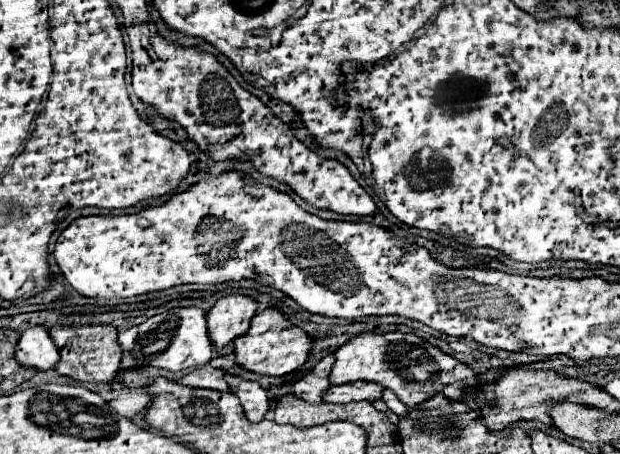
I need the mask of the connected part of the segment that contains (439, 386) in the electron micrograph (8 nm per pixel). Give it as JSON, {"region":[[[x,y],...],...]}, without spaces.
{"region":[[[399,330],[387,334],[361,332],[351,340],[347,340],[343,346],[339,346],[333,352],[333,356],[335,364],[329,376],[331,384],[347,384],[351,380],[375,382],[393,390],[397,398],[409,408],[421,404],[423,400],[431,398],[437,392],[445,394],[449,400],[459,400],[467,388],[479,384],[475,372],[467,364],[451,358],[437,346],[425,342],[423,338]]]}

